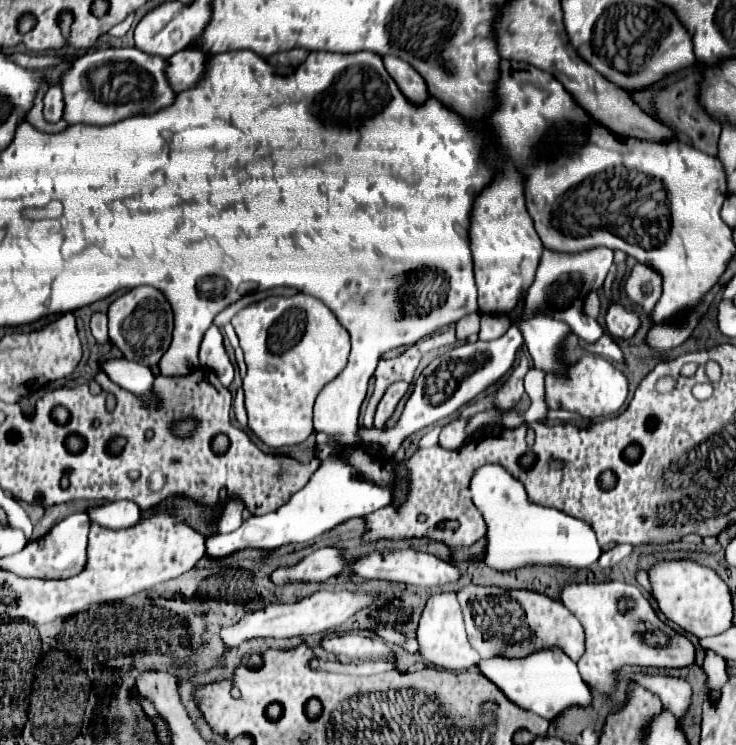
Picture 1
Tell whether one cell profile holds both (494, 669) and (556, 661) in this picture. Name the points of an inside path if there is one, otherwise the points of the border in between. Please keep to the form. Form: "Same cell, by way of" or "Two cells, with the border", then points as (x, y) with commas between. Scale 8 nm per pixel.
Same cell, by way of (525, 681)

